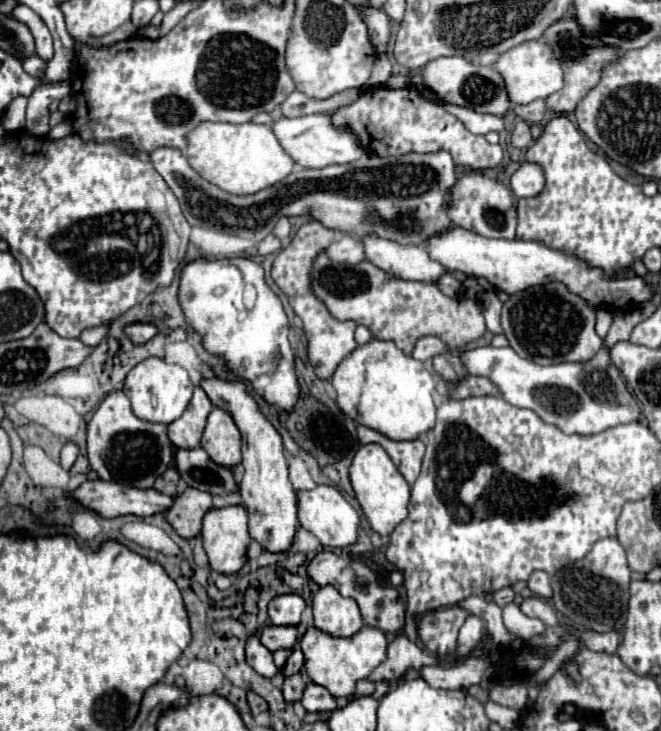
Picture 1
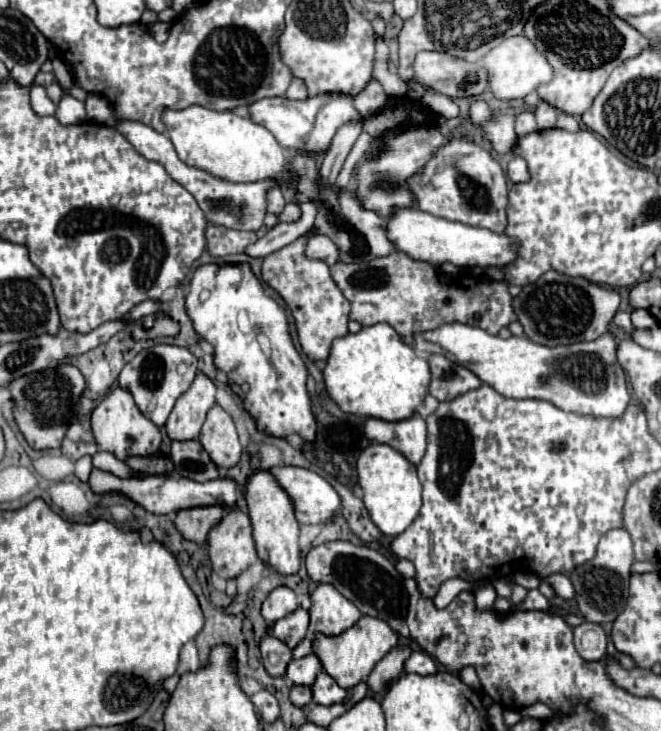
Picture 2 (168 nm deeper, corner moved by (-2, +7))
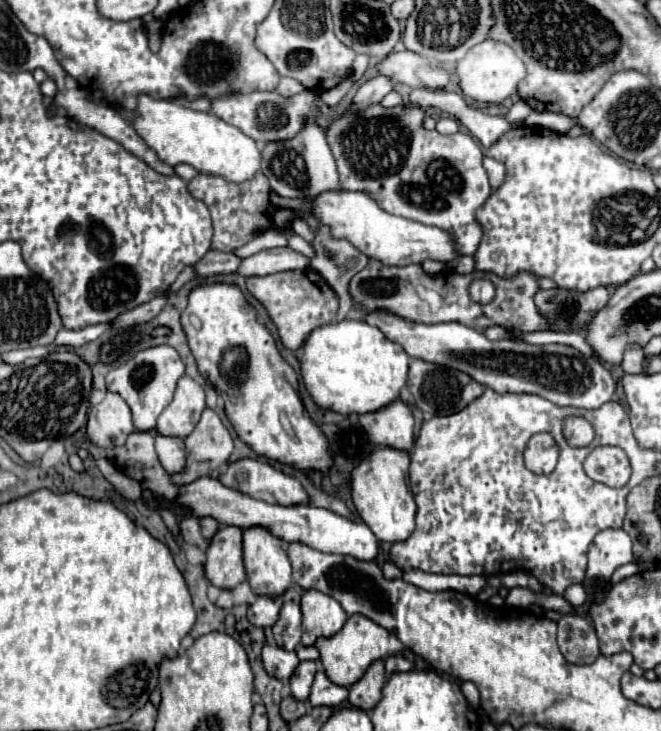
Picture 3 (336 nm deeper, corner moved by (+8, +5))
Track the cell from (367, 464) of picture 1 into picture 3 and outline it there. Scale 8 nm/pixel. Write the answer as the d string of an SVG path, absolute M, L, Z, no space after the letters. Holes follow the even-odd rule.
M379 447L351 471L351 495L363 523L379 541L405 541L415 529L415 501L407 485L409 453L391 447Z

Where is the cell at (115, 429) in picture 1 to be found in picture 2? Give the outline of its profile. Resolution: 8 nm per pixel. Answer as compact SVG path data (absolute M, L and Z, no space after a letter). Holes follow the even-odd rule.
M121 387L111 389L105 395L105 399L93 409L91 431L93 431L97 445L103 451L113 453L121 461L125 461L125 457L129 457L129 455L139 455L139 457L155 455L159 451L159 445L161 445L159 429L137 409L133 395Z

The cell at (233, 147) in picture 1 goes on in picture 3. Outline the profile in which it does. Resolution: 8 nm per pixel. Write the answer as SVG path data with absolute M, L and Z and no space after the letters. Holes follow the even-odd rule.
M139 95L133 127L147 141L147 145L155 149L159 159L169 165L187 163L199 173L219 175L231 183L249 181L261 169L261 149L253 139L249 139L249 135L213 113L193 111L185 105L179 105L179 101Z

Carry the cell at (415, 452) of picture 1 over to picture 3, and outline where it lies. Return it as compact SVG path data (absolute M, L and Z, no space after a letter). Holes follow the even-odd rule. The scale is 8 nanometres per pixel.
M397 399L391 405L359 415L359 423L365 429L367 437L375 445L393 447L399 451L411 451L415 443L415 431L413 431L413 415L409 407Z

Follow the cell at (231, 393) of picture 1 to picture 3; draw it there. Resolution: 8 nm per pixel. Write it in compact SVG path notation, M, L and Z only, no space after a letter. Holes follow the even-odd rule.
M247 527L243 529L243 559L247 581L255 593L261 595L281 595L291 585L291 563L285 551L285 541L269 535L265 527Z

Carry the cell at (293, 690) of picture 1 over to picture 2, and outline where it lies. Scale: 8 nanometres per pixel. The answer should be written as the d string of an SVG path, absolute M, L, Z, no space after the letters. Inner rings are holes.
M295 685L291 687L291 703L295 707L305 707L313 701L313 693L311 693L311 687L301 687L301 685Z

